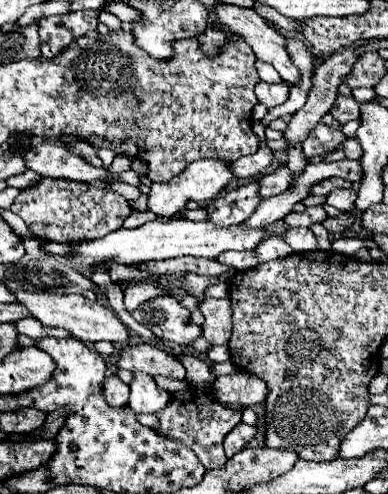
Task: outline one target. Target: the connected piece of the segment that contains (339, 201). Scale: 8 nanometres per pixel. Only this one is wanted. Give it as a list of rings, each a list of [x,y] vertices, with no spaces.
[[[338,188],[338,190],[332,190],[332,194],[328,194],[326,202],[336,210],[348,210],[348,206],[352,206],[354,200],[356,200],[354,188]]]

